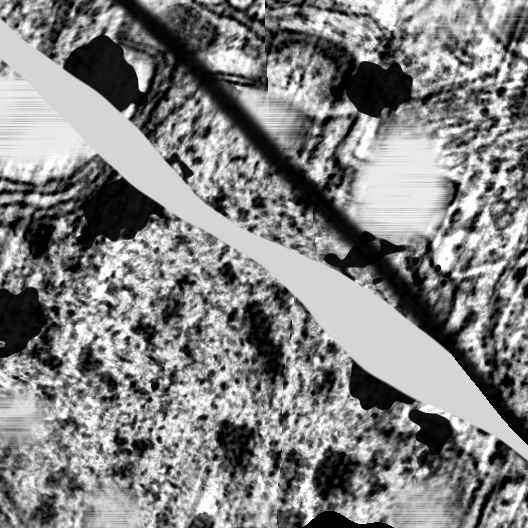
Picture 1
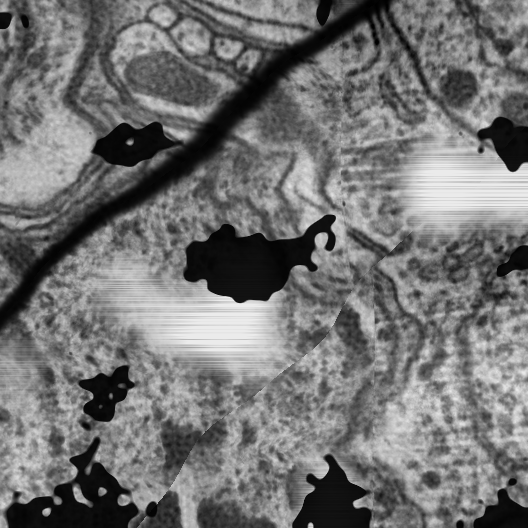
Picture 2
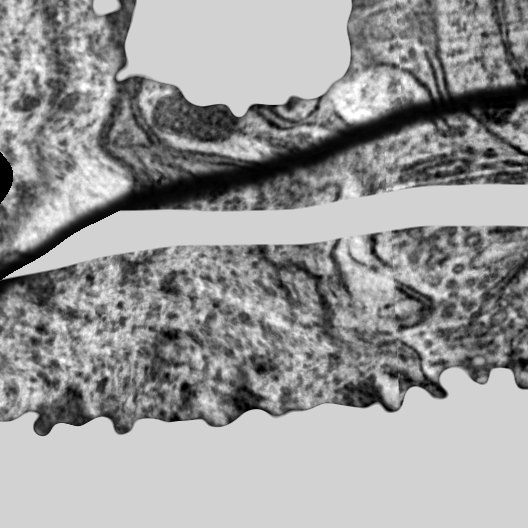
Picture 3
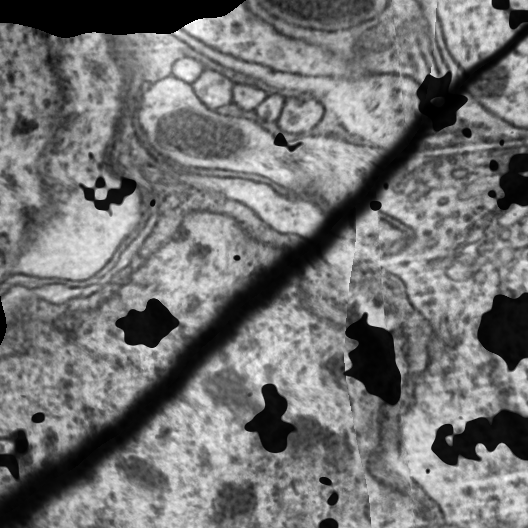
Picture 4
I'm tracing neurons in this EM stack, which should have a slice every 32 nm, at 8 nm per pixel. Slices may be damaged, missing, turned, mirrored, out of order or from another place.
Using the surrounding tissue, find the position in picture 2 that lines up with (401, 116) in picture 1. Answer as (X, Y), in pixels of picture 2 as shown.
(342, 165)

